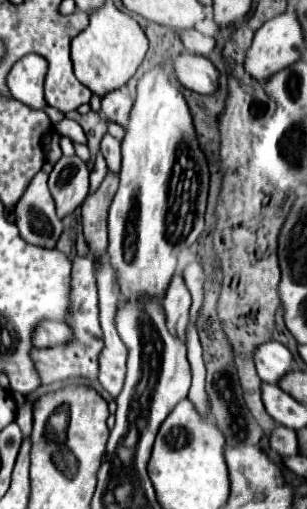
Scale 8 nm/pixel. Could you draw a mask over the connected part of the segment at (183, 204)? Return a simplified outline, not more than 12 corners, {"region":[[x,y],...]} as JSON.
{"region":[[165,65],[137,81],[109,207],[123,297],[165,295],[209,163]]}

